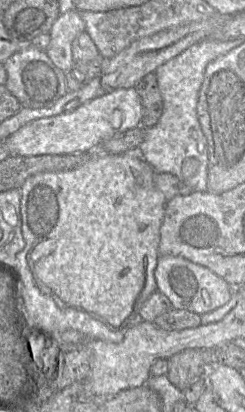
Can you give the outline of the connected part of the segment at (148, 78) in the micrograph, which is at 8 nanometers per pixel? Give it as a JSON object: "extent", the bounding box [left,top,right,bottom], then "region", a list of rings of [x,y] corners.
{"extent":[134,72,163,126],"region":[[[151,72],[141,78],[134,86],[142,104],[141,126],[154,126],[162,116],[163,101],[158,87],[157,78]]]}

